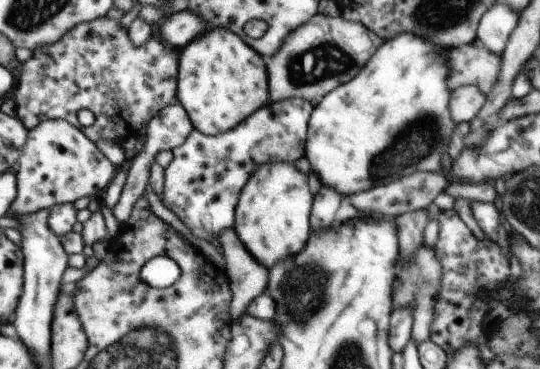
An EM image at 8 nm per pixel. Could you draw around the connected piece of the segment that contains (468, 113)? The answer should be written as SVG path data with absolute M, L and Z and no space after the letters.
M461 86L460 89L452 91L451 96L451 113L453 122L471 122L480 108L487 100L486 94L483 94L477 86Z

